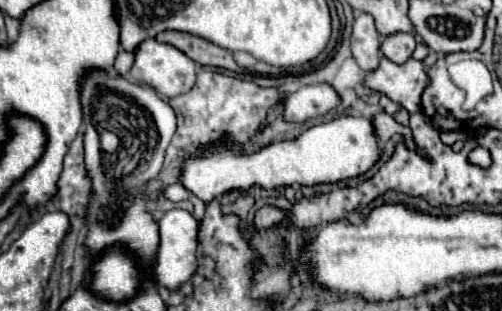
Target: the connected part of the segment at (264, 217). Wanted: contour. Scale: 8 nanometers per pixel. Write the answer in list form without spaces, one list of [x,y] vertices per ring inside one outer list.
[[[262,207],[256,217],[254,217],[254,225],[256,227],[270,227],[272,223],[280,223],[284,217],[284,213],[280,209],[274,207]]]

